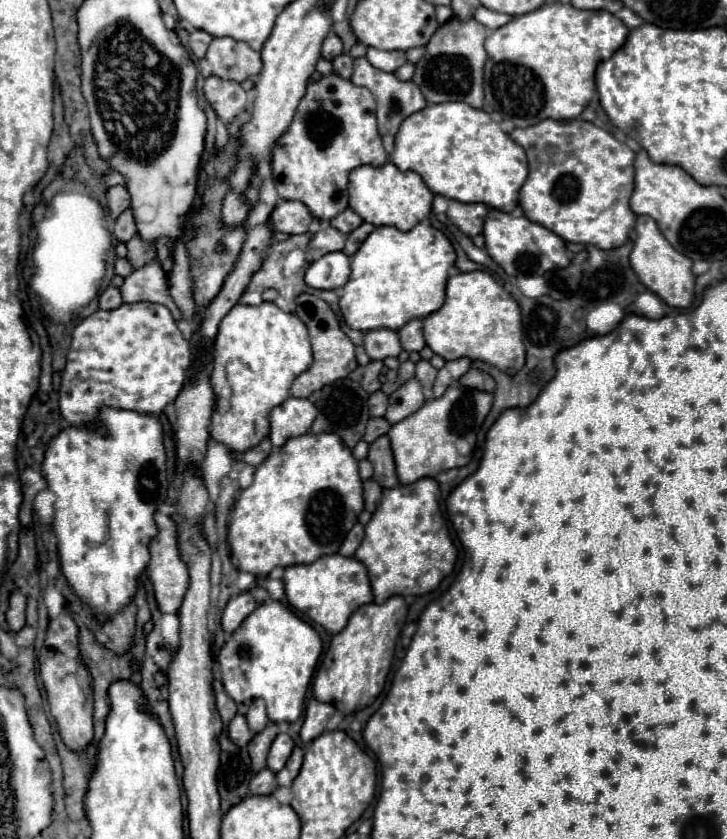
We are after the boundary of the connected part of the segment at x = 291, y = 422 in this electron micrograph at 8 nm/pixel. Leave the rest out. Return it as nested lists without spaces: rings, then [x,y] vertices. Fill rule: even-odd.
[[[287,398],[281,406],[271,412],[271,434],[269,440],[275,448],[281,448],[289,438],[297,438],[309,432],[317,408],[305,398]]]

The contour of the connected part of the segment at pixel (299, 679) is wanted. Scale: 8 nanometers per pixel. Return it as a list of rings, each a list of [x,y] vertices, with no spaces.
[[[271,600],[271,602],[257,606],[255,612],[249,618],[245,618],[245,622],[231,634],[231,638],[221,648],[217,662],[221,666],[221,680],[223,680],[227,694],[237,704],[251,704],[255,698],[263,698],[267,704],[269,720],[279,724],[279,722],[295,722],[301,716],[305,692],[313,678],[319,656],[321,656],[321,638],[313,630],[313,626],[303,622],[281,602]]]

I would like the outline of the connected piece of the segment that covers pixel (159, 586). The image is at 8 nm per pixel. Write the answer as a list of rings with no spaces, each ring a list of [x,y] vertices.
[[[155,512],[155,522],[159,528],[159,534],[149,544],[151,560],[147,564],[147,574],[149,574],[149,580],[153,584],[159,610],[177,614],[177,610],[181,606],[181,598],[185,596],[185,590],[189,586],[189,574],[187,574],[185,562],[181,562],[181,554],[177,550],[177,524],[173,522],[171,516],[165,516],[161,512]]]

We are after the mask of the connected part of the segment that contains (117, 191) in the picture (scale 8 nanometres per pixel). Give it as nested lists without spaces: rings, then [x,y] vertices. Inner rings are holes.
[[[113,186],[107,190],[107,208],[109,208],[109,216],[115,220],[121,212],[125,212],[129,208],[129,194],[125,190],[125,186]]]

